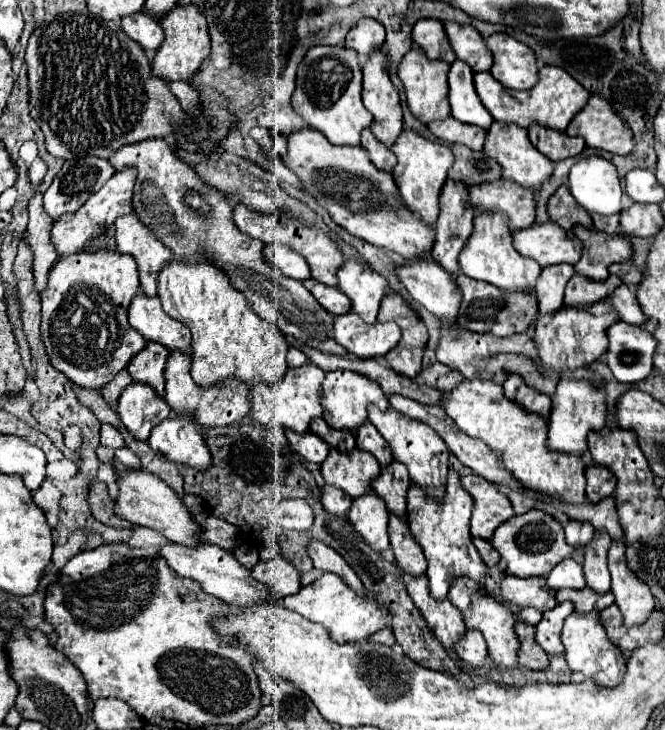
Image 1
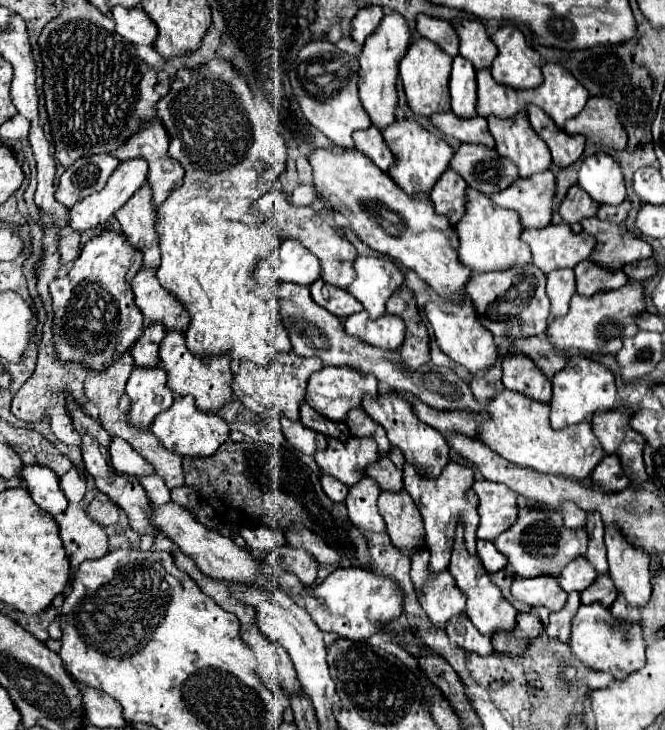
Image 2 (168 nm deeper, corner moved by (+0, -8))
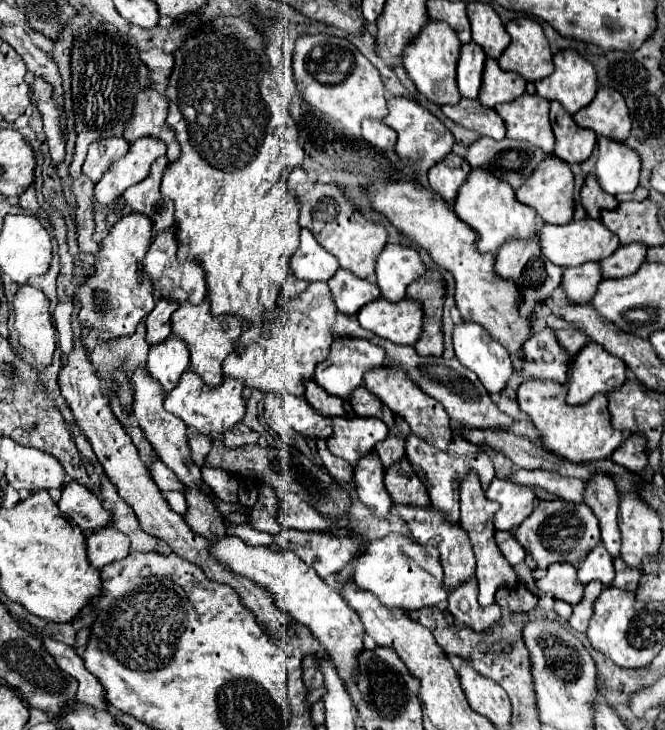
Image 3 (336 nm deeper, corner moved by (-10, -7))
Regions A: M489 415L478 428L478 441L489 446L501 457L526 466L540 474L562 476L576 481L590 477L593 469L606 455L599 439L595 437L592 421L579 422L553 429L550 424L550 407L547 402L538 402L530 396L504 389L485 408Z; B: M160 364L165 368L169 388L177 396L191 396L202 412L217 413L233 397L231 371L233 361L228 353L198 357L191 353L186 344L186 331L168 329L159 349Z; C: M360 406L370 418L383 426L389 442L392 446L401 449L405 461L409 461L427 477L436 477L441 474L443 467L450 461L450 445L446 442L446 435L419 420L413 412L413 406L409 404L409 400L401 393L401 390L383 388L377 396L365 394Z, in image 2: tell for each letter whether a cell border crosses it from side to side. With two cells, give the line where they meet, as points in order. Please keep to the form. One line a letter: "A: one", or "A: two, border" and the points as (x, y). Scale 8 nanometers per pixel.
A: one
B: one
C: one

